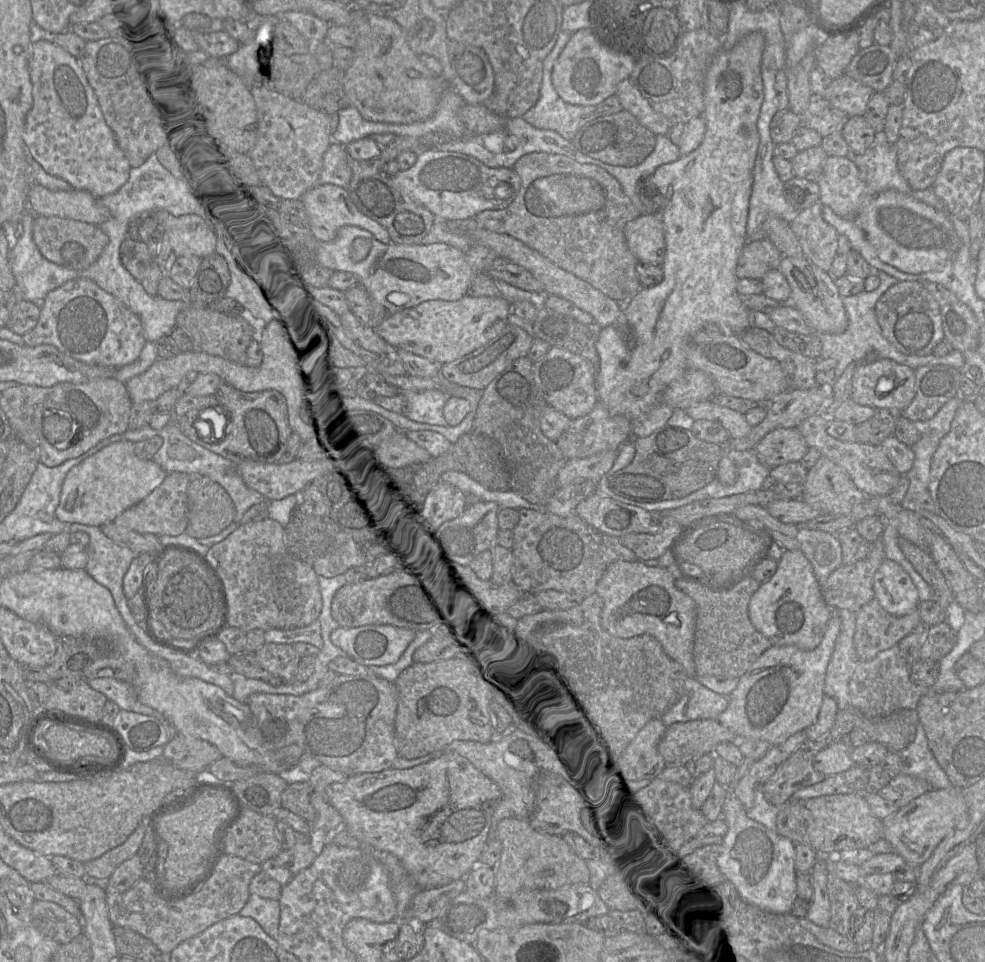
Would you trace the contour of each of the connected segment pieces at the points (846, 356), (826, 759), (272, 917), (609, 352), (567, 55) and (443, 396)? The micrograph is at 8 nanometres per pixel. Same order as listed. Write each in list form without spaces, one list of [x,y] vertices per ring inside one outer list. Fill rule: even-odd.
[[[883,271],[873,272],[876,273],[880,279],[880,284],[877,289],[871,292],[862,291],[859,294],[842,298],[842,303],[848,317],[848,327],[845,332],[841,334],[818,334],[822,344],[820,357],[822,359],[833,358],[837,361],[837,366],[834,369],[835,380],[841,376],[850,364],[862,363],[868,355],[876,355],[879,359],[891,359],[898,364],[910,367],[914,371],[921,366],[938,364],[944,364],[957,370],[965,370],[966,364],[963,354],[955,349],[943,357],[938,357],[934,354],[911,356],[901,353],[884,338],[876,319],[875,306],[883,293],[895,285],[898,280]]]
[[[833,741],[813,759],[813,768],[825,777],[848,771],[855,766],[850,748],[843,741]]]
[[[250,894],[247,903],[238,915],[254,919],[266,934],[277,939],[280,919],[280,906],[277,900]]]
[[[751,32],[740,40],[729,50],[720,50],[714,57],[705,77],[704,82],[704,111],[702,117],[705,122],[705,134],[701,144],[686,156],[681,156],[673,162],[660,165],[651,174],[651,180],[664,198],[664,208],[661,220],[664,225],[664,236],[666,253],[661,265],[663,269],[663,280],[651,287],[641,287],[626,303],[622,305],[623,313],[632,329],[635,338],[635,347],[629,349],[618,331],[613,326],[601,329],[599,338],[596,342],[596,351],[599,355],[599,366],[596,372],[596,389],[598,401],[602,403],[612,414],[624,415],[629,418],[632,424],[632,437],[641,438],[651,435],[658,429],[667,425],[667,421],[673,414],[673,408],[660,401],[663,390],[673,381],[677,380],[688,369],[686,360],[687,346],[691,338],[707,323],[715,323],[723,328],[725,332],[740,336],[744,331],[752,326],[752,312],[747,308],[737,290],[738,277],[736,267],[738,258],[747,243],[747,220],[749,200],[753,184],[753,167],[759,146],[759,133],[757,130],[757,120],[760,114],[761,105],[764,99],[763,81],[761,77],[761,60],[765,47],[765,38],[760,32]]]
[[[590,28],[574,32],[558,56],[552,73],[555,91],[573,105],[596,105],[615,95],[618,84],[630,77],[636,61],[627,53],[603,44]]]
[[[425,390],[420,392],[399,392],[404,393],[406,398],[406,407],[403,412],[403,415],[408,419],[425,424],[437,425],[437,426],[448,426],[443,409],[444,405],[448,401],[449,395],[442,390]]]

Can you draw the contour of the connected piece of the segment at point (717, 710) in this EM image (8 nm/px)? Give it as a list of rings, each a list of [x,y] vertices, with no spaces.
[[[686,678],[683,695],[660,719],[666,728],[693,720],[717,720],[728,706],[728,697],[704,687],[697,678]]]

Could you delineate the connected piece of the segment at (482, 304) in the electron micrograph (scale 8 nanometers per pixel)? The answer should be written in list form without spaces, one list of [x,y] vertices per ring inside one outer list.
[[[503,296],[472,297],[456,301],[431,300],[385,318],[376,333],[393,349],[403,349],[439,367],[484,346],[498,336],[508,323],[512,304]]]

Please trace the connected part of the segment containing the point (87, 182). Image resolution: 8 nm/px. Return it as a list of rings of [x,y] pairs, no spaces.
[[[41,39],[32,43],[29,72],[33,104],[27,113],[23,131],[26,152],[30,153],[48,174],[65,180],[75,190],[87,191],[99,200],[117,192],[128,181],[131,166],[104,119],[79,59],[55,43]]]

